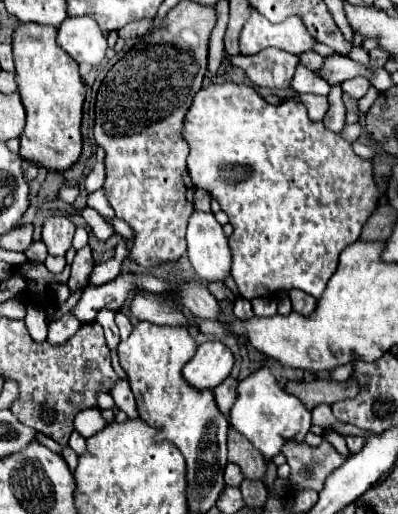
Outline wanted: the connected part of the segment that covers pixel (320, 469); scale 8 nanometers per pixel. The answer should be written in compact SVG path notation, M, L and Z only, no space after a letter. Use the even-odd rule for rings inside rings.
M323 436L318 448L312 448L304 442L290 442L282 448L292 472L290 472L290 486L300 490L312 488L320 492L324 488L326 478L344 464L344 458L332 448L332 444Z

